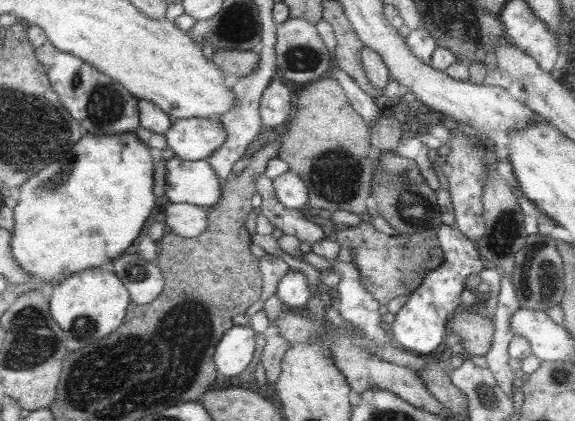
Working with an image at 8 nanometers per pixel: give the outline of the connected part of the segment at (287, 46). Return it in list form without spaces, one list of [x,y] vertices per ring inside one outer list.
[[[291,18],[279,25],[277,38],[279,75],[288,82],[314,82],[325,77],[331,70],[334,63],[332,50],[320,36],[316,24],[309,23],[306,19]]]

